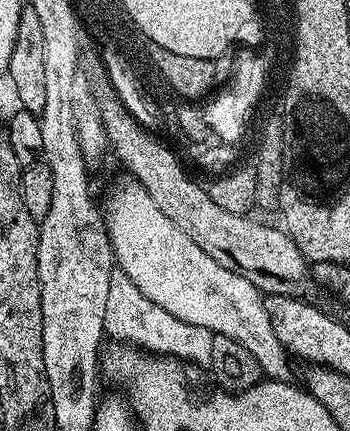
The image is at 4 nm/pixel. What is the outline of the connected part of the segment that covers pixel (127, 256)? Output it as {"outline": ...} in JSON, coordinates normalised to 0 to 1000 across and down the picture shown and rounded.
{"outline":[[[357,415],[294,466],[300,534],[323,575],[331,622],[374,647],[397,675],[506,740],[666,782],[740,842],[749,868],[783,884],[826,884],[831,821],[797,796],[763,731],[757,689],[694,638],[614,610],[534,536],[511,536],[431,452],[391,420]]]}

